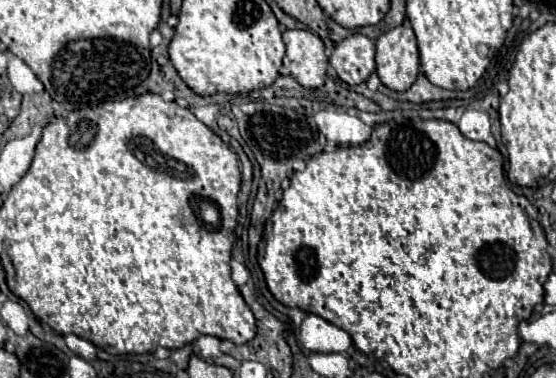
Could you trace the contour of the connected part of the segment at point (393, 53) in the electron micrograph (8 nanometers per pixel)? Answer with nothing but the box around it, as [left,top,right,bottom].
[377,25,419,91]

